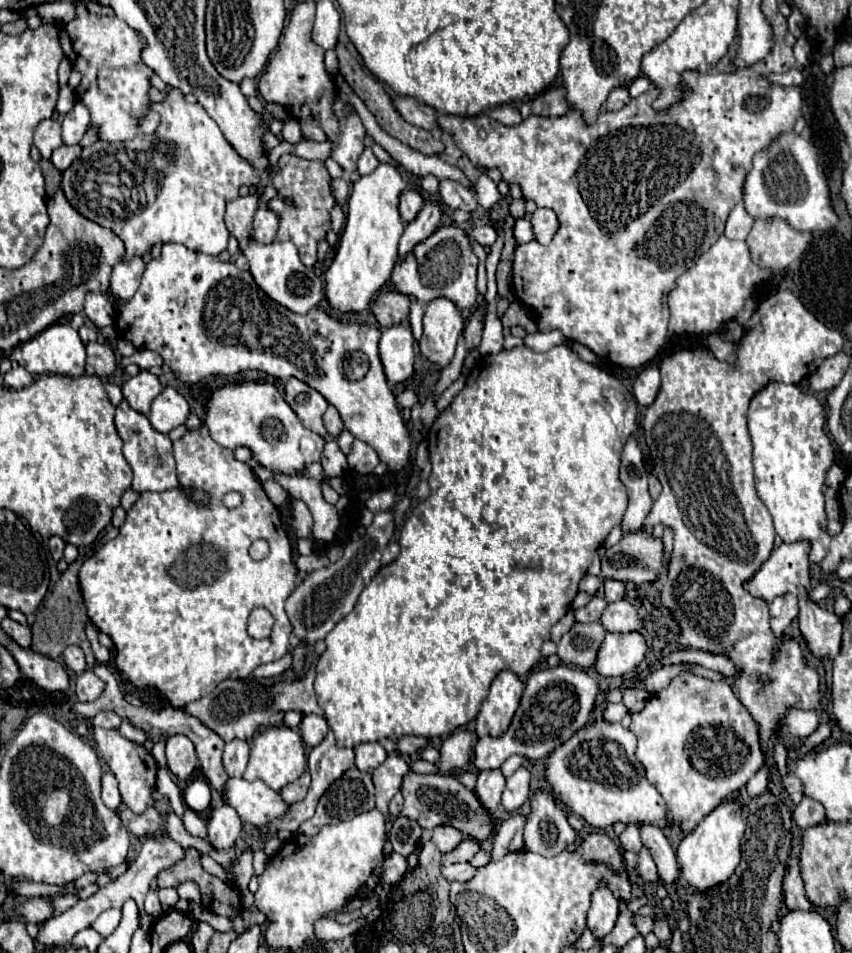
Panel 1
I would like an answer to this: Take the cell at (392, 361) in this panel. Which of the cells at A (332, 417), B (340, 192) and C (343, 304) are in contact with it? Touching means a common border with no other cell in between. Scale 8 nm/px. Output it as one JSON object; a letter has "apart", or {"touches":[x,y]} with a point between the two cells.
{"A":"apart","B":"apart","C":"apart"}

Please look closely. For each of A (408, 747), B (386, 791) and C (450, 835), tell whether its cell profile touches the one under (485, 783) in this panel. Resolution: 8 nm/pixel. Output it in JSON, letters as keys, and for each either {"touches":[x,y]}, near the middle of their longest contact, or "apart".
{"A":"apart","B":"apart","C":"apart"}

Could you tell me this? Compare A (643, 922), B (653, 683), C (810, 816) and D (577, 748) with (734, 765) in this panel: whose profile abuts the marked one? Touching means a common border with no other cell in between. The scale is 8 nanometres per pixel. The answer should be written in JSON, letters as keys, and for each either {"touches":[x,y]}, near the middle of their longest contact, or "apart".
{"A":"apart","B":{"touches":[670,681]},"C":"apart","D":{"touches":[647,776]}}

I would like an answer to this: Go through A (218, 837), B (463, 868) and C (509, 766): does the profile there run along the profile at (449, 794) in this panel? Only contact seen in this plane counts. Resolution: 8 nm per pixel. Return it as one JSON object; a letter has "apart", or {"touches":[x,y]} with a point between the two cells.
{"A":"apart","B":"apart","C":"apart"}

